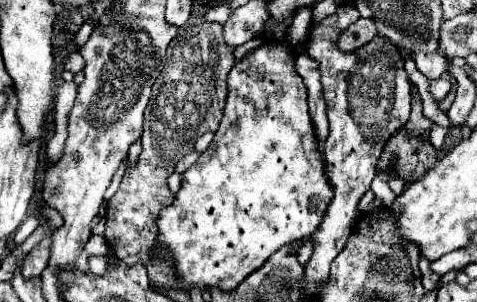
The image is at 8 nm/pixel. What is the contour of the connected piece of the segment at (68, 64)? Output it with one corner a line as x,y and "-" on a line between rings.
73,51
73,53
67,55
67,59
65,59
65,69
77,73
77,71
81,71
83,67
85,67
85,61
83,61
83,57
81,57
79,51

